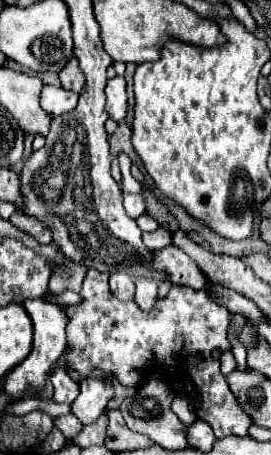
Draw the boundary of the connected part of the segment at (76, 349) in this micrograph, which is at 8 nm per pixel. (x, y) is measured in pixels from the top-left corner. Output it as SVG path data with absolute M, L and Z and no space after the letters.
M89 267L87 277L85 277L83 287L81 287L81 293L79 293L83 303L75 305L75 307L67 305L63 309L67 319L69 319L69 323L67 323L67 351L65 351L67 367L73 371L79 371L81 375L87 375L95 369L101 369L103 373L111 373L125 387L139 387L141 375L153 371L153 365L151 365L151 355L153 355L153 359L157 363L157 373L167 383L179 383L181 385L181 391L187 393L193 401L195 415L211 425L217 439L223 439L227 435L239 435L239 437L249 435L249 427L253 425L253 421L251 421L251 417L247 417L247 413L243 413L237 397L231 393L231 389L225 381L225 375L219 371L219 361L213 359L213 355L211 355L213 349L217 349L217 347L221 351L231 349L231 345L229 345L231 313L225 307L217 305L207 295L207 291L191 289L191 287L179 285L179 283L173 283L167 297L157 299L155 307L151 311L143 311L143 309L139 309L139 305L133 299L131 301L115 299L107 281L109 281L109 273L97 271L95 267Z

